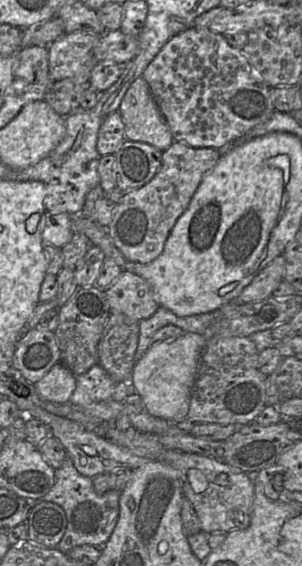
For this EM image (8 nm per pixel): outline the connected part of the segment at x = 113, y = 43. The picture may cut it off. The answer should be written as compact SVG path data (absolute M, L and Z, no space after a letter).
M120 29L106 31L99 37L94 55L97 62L112 61L117 64L126 64L135 57L138 44L138 38L124 34Z

